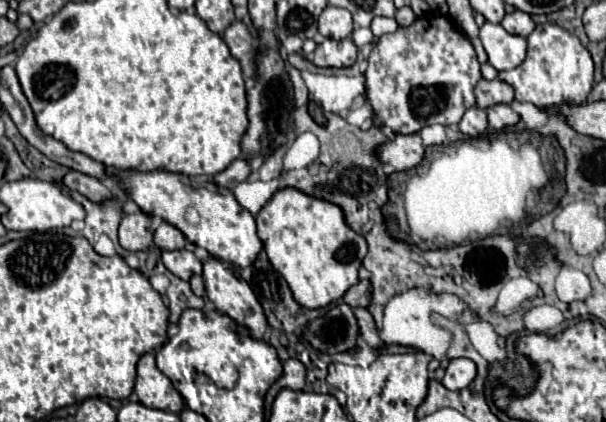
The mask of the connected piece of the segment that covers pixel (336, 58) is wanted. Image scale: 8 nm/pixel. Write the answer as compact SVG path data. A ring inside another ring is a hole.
M326 38L322 44L316 46L312 62L320 68L326 68L326 66L344 68L344 66L352 66L356 62L356 56L358 56L358 50L352 38L344 38L344 40Z

